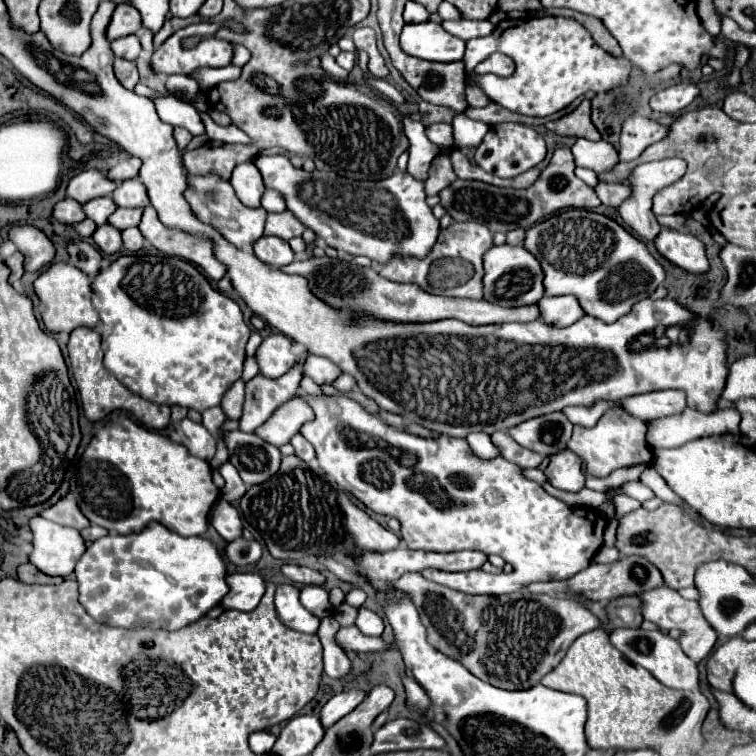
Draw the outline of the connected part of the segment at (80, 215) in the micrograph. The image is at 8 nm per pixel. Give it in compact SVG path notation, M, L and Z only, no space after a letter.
M63 198L61 202L57 202L57 206L53 210L53 216L59 222L65 222L65 224L77 224L85 218L85 212L83 212L83 206L77 200Z

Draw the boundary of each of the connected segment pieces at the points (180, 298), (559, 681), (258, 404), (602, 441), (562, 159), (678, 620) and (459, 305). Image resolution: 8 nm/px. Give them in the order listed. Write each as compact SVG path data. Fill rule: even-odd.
M119 256L95 276L91 292L93 306L101 318L99 334L103 338L105 366L121 384L135 390L141 398L167 406L179 404L201 412L209 406L219 406L221 394L241 378L245 344L251 328L243 322L239 306L231 298L213 290L193 264L175 256Z
M603 628L579 636L555 670L541 680L543 686L585 696L589 718L585 724L591 748L653 748L657 752L677 752L693 746L693 754L703 748L701 724L709 712L709 698L695 690L673 690L663 686L645 668L635 666L609 642Z
M299 362L291 366L287 374L281 378L265 378L263 374L257 374L255 378L245 382L245 402L243 402L243 414L239 420L239 428L243 432L253 432L261 422L273 414L281 402L287 402L293 398L299 390L301 380L301 368Z
M617 404L611 410L607 410L593 428L575 426L567 448L571 448L583 460L583 468L589 476L605 478L613 470L623 466L651 464L653 456L651 456L651 448L645 444L645 430L647 430L645 422L641 422L639 418L633 418L625 410L621 410L621 406Z
M557 144L553 158L547 164L547 168L541 172L541 176L539 176L539 168L531 168L527 174L519 174L511 180L491 176L489 172L481 170L481 166L471 164L457 148L453 148L449 152L449 158L453 162L453 170L455 170L457 178L465 178L465 180L455 180L439 196L441 196L441 206L447 210L447 214L459 222L465 222L465 220L485 222L485 224L489 224L489 228L493 232L509 232L515 228L527 230L527 228L535 226L539 220L545 220L545 218L557 214L559 210L567 210L567 208L595 210L601 204L597 194L593 194L593 188L589 188L585 182L581 182L575 176L573 154L571 154L571 148L565 144ZM475 180L481 180L481 182L475 182ZM497 186L507 186L507 188L497 188ZM515 188L525 188L525 190L515 190Z
M667 586L647 590L647 592L639 594L639 600L641 600L641 614L643 614L645 620L655 622L661 630L673 630L673 628L683 630L683 634L678 639L679 643L685 654L691 654L691 658L695 662L699 662L703 656L707 656L711 652L711 648L717 640L717 632L705 620L705 616L701 614L701 608L699 608L697 602L681 598L677 590L667 588Z
M311 256L301 262L291 262L283 266L283 272L289 274L299 274L309 280L309 288L317 298L323 302L329 302L331 306L337 308L353 308L359 312L369 312L377 318L385 320L395 320L395 322L433 322L433 320L445 320L445 318L455 318L473 326L479 324L501 324L501 322L531 322L541 316L537 304L529 306L519 306L519 308L505 308L493 302L487 302L485 298L481 300L471 300L471 298L451 298L451 296L435 296L429 294L415 284L399 284L391 282L383 276L377 274L375 268L367 266L361 268L353 262L343 262L339 258L329 258L329 256Z

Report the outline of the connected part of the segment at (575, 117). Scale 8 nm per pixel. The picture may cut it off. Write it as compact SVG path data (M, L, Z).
M583 100L571 114L547 122L547 130L559 134L559 136L575 136L575 138L587 138L587 140L601 140L601 134L591 122L591 100Z

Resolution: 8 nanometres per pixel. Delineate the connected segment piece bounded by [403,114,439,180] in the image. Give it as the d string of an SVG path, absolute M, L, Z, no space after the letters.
M409 114L403 116L403 124L405 124L405 134L409 138L409 144L411 144L407 172L417 180L425 180L433 158L439 154L439 148L433 142L429 142L429 138L425 136L425 126L417 120L411 120Z

